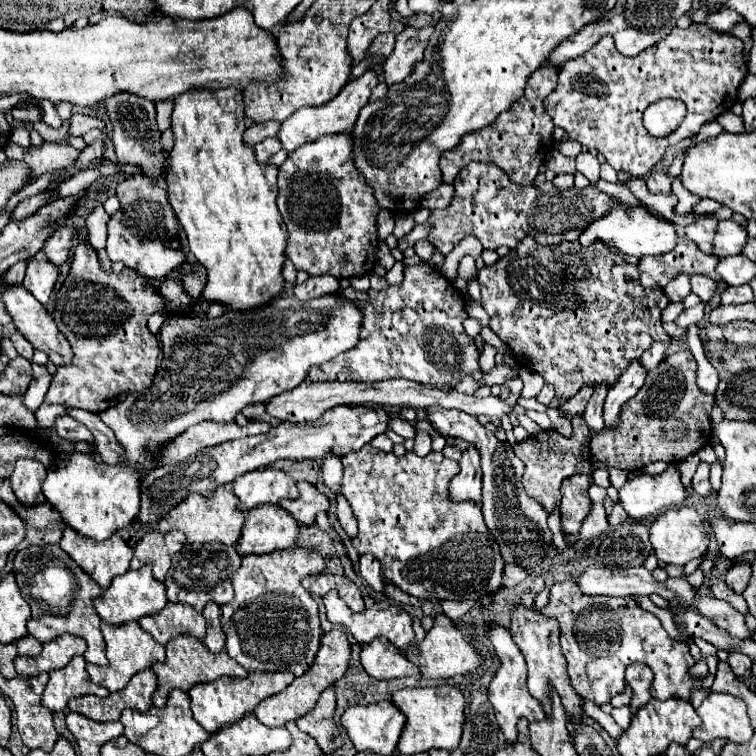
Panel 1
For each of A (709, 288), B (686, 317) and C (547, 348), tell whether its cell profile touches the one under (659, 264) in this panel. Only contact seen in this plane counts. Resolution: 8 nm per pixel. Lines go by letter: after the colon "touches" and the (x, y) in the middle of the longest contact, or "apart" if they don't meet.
A: touches (703, 275)
B: apart
C: touches (641, 284)

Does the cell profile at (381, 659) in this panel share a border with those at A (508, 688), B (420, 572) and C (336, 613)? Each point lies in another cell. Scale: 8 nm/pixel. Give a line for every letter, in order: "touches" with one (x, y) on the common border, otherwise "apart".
A: apart
B: apart
C: touches (387, 639)

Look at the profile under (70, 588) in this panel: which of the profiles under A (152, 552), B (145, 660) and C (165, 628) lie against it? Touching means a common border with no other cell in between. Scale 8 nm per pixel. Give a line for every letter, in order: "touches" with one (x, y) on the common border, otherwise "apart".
A: apart
B: touches (104, 651)
C: apart

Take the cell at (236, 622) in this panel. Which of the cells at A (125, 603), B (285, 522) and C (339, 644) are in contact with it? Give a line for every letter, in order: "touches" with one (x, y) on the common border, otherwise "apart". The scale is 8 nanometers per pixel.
A: apart
B: touches (269, 552)
C: touches (314, 657)

